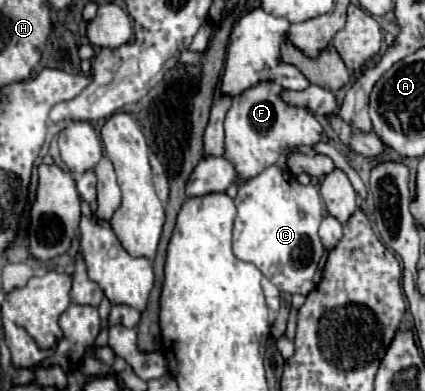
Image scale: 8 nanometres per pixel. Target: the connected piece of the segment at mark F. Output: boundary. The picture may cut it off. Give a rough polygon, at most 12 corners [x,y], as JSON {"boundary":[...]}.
{"boundary":[[274,82],[234,96],[226,158],[252,178],[320,122],[280,98]]}

